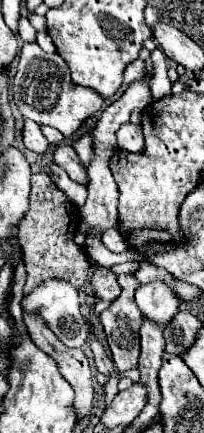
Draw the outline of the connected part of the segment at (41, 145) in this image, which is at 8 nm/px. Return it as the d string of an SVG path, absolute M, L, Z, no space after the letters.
M27 119L25 127L23 127L23 143L25 143L27 149L37 151L37 153L45 153L47 147L49 147L49 141L41 133L39 125L35 121L31 121L31 119Z

